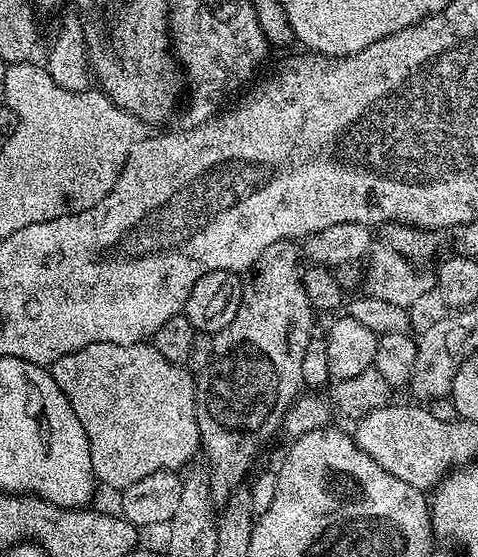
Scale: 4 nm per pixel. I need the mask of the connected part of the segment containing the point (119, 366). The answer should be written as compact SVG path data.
M110 340L91 342L85 346L80 346L74 352L63 354L57 362L51 363L50 376L56 381L56 386L62 388L66 400L70 400L73 414L78 416L78 420L82 420L82 430L86 432L88 443L90 444L90 454L88 455L90 470L91 473L95 474L97 483L104 485L105 482L106 485L113 486L117 492L123 492L129 486L138 484L138 480L142 480L159 470L179 471L181 469L180 466L186 465L195 454L198 454L201 444L198 416L196 415L197 379L195 377L191 378L184 369L185 367L181 363L166 360L166 356L162 356L162 352L158 352L155 346L144 340L137 340L137 342L129 346L114 344Z

